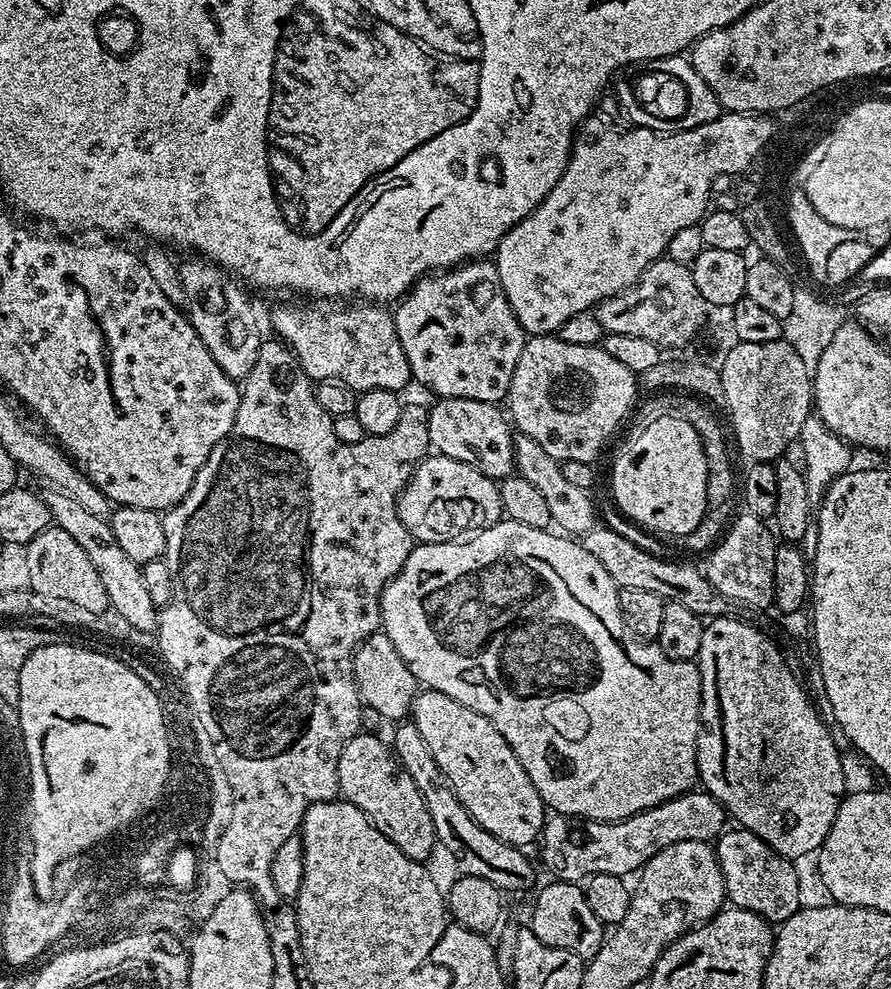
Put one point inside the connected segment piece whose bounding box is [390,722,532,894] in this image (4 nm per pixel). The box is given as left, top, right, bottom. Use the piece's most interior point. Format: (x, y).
(480, 855)

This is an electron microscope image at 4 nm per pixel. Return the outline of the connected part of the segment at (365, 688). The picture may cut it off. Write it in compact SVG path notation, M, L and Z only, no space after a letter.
M382 630L375 632L370 638L366 638L352 656L352 673L356 676L356 688L360 692L361 701L365 705L378 710L385 721L400 722L411 713L412 702L418 691L418 681L412 671L408 669L408 663L398 654L394 642Z

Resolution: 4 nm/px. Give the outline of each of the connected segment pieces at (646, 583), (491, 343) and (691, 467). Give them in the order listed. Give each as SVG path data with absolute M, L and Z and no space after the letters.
M593 526L584 533L582 543L598 562L602 562L606 574L616 584L617 589L650 590L650 594L658 594L665 602L681 604L686 610L694 610L701 618L727 616L730 612L730 601L708 581L707 575L700 572L692 564L675 564L672 560L663 560L660 556L651 556L644 548L639 548L632 540L627 540L620 532L612 528Z
M491 259L469 260L417 280L395 305L394 319L398 342L402 342L406 362L410 362L412 380L429 388L433 397L474 398L474 402L495 405L507 397L510 378L514 378L514 366L518 366L518 354L522 354L524 349L526 333L502 290L498 270Z
M662 416L656 420L648 420L645 428L621 450L616 456L616 461L612 464L612 496L616 499L616 504L633 520L636 524L641 524L644 528L649 528L652 532L665 532L668 536L688 536L700 523L704 520L704 512L709 511L708 499L706 498L706 478L708 477L708 467L706 466L706 458L704 451L700 445L698 434L694 430L694 426L690 426L690 422L686 422L677 416Z

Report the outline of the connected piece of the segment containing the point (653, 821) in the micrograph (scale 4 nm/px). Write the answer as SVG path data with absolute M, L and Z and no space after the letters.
M689 790L625 820L581 820L579 816L549 815L545 819L544 830L540 833L538 849L540 848L545 866L558 880L584 882L589 877L600 874L628 878L631 872L632 875L639 873L644 864L654 858L654 854L658 854L666 846L674 846L674 842L714 842L725 831L724 820L726 821L726 813L719 800L703 790Z

